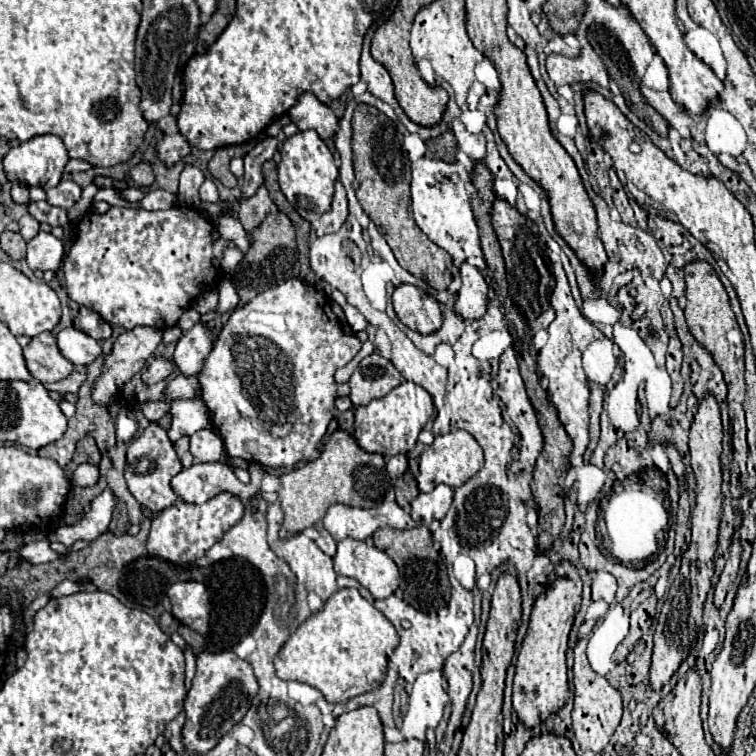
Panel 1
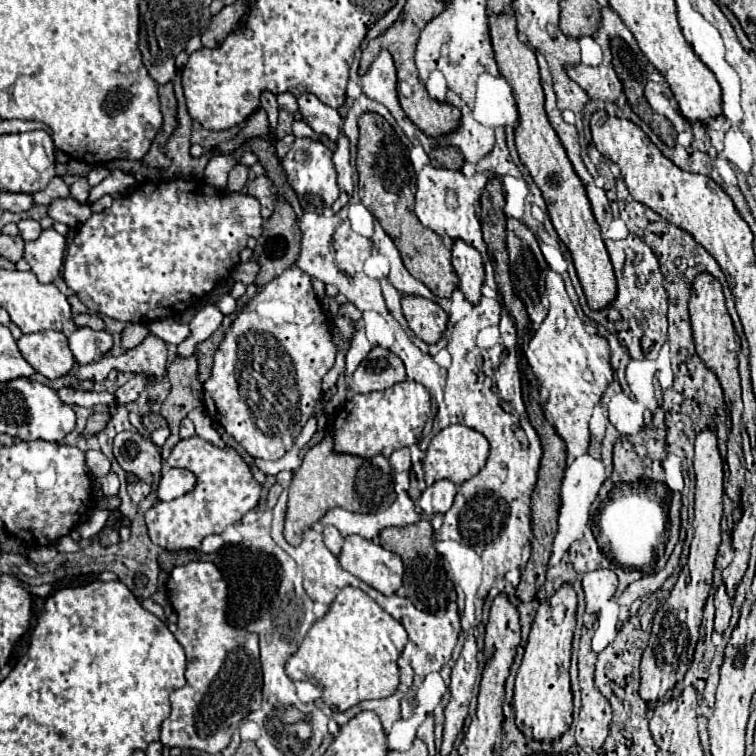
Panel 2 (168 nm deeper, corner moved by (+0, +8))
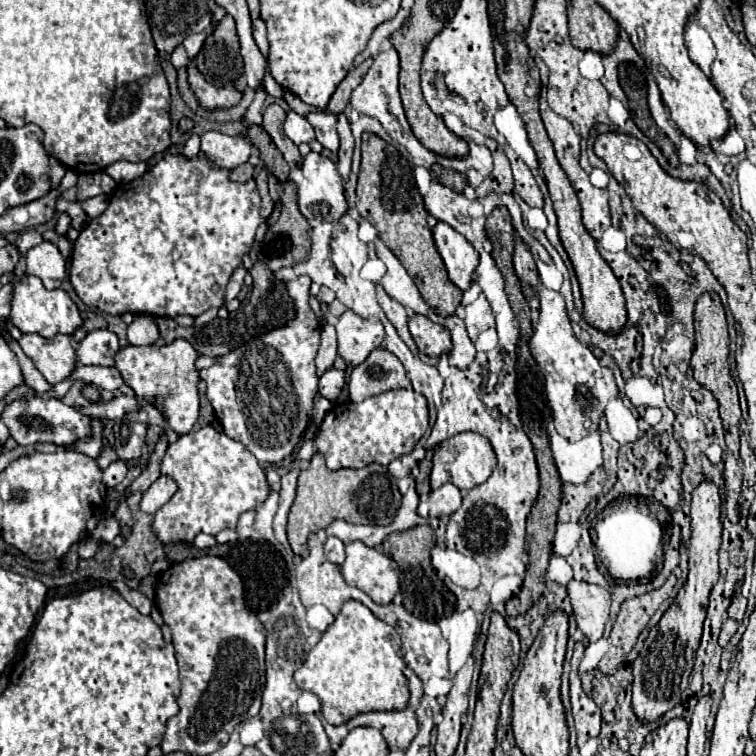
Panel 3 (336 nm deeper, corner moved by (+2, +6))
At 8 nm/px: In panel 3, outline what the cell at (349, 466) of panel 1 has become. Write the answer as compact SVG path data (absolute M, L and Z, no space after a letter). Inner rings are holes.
M316 452L310 466L300 472L296 500L288 514L288 542L298 556L309 554L306 548L308 534L326 528L332 520L342 518L352 524L388 524L396 516L398 502L394 502L390 474L382 464L368 464L364 468L328 470L324 456Z

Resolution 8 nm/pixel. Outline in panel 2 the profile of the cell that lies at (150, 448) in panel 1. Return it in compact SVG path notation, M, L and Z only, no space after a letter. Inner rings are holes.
M118 432L114 438L114 456L126 472L136 474L146 484L154 484L160 480L160 450L150 440L144 440L140 434Z

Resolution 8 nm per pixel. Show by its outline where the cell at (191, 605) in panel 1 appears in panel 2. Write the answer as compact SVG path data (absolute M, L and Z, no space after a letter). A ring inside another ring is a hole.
M188 562L176 566L166 582L166 590L170 604L178 614L174 636L186 652L186 684L170 694L172 712L162 724L160 742L166 748L196 748L204 752L220 752L230 744L238 722L242 722L250 712L258 710L262 702L262 666L258 654L258 636L244 628L230 626L226 618L228 584L216 564Z

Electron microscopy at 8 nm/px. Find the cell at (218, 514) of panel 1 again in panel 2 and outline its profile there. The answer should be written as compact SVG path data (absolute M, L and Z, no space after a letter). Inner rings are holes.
M192 436L180 440L168 458L168 464L184 464L186 470L194 472L196 486L184 496L172 502L158 502L146 512L146 526L150 540L166 550L188 550L200 548L200 542L210 534L222 534L228 526L242 520L260 500L260 484L252 476L252 468L242 456L230 448L218 448L212 442Z

